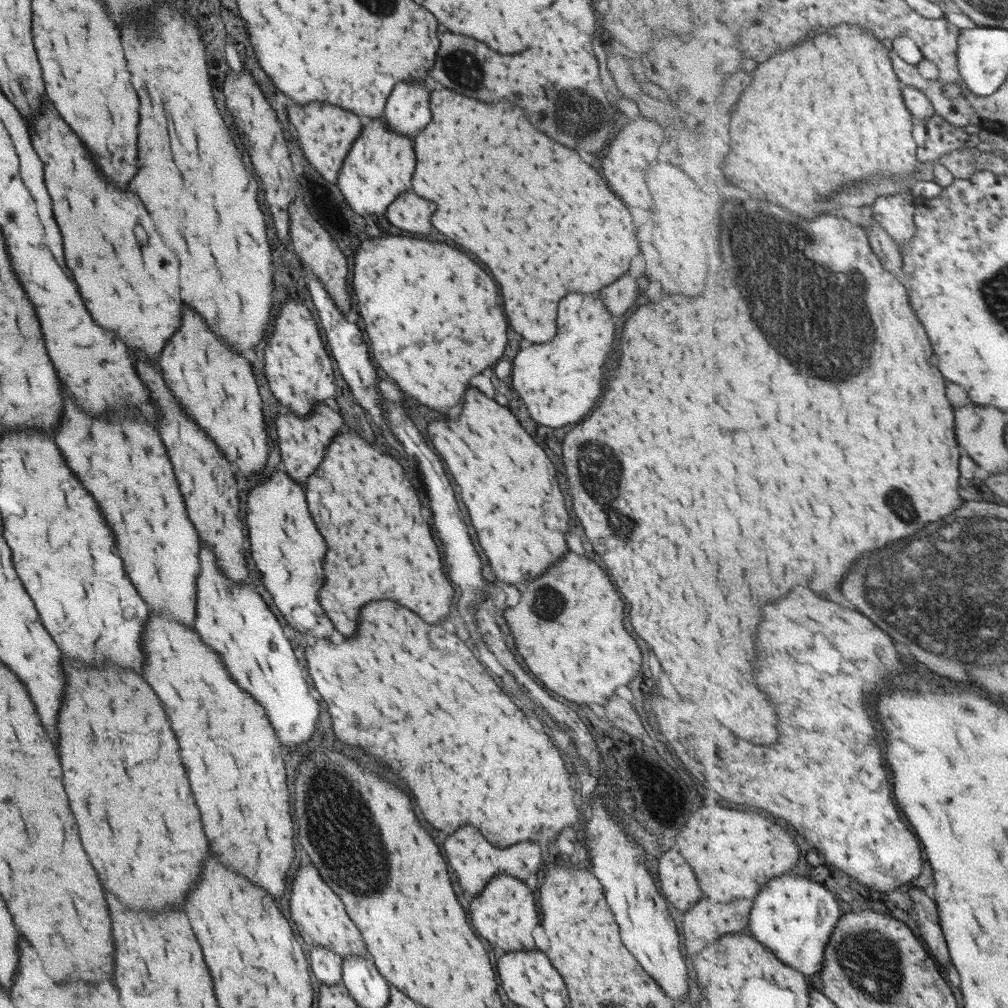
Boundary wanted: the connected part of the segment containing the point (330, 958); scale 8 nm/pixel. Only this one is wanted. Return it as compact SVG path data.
M319 944L311 945L310 968L322 985L338 985L342 982L343 958Z

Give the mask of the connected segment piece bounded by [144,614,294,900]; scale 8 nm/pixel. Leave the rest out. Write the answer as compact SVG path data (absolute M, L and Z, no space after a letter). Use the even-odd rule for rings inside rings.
M150 614L144 632L144 654L144 678L170 716L168 720L180 744L180 756L188 772L194 800L202 814L202 826L208 836L210 850L218 854L224 866L244 874L250 882L262 886L273 898L280 900L286 890L288 870L294 862L294 824L288 804L290 796L282 759L284 750L265 718L265 710L251 694L234 684L220 658L202 644L196 632L168 620L166 616Z

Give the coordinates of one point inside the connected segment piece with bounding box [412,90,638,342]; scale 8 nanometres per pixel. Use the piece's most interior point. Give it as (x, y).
(544, 222)

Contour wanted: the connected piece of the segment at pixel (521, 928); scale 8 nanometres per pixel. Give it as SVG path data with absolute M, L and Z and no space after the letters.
M501 872L488 882L478 898L472 900L470 918L476 932L499 948L499 953L532 950L536 946L532 932L538 926L538 912L532 890L536 890L534 883L518 880Z

